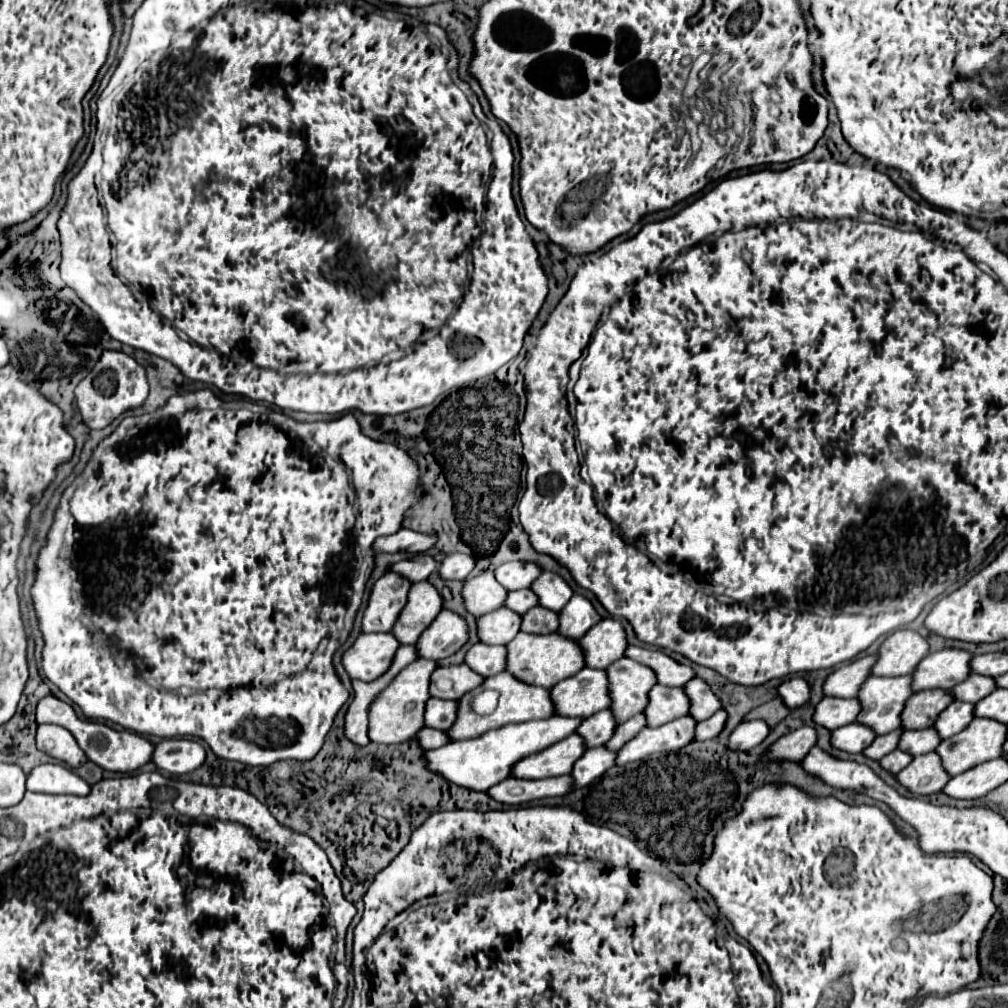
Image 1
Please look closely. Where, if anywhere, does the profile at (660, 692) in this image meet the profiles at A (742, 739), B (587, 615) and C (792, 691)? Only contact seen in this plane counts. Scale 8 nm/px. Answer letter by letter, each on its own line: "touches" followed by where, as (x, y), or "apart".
A: apart
B: apart
C: apart

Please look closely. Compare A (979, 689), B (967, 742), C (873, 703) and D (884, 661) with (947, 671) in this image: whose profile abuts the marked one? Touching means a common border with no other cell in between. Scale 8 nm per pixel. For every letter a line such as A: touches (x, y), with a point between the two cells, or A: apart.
A: touches (960, 682)
B: apart
C: touches (910, 683)
D: touches (918, 663)

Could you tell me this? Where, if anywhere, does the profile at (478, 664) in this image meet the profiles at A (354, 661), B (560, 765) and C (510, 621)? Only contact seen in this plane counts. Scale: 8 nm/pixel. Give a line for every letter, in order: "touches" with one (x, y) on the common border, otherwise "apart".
A: apart
B: apart
C: touches (491, 645)

